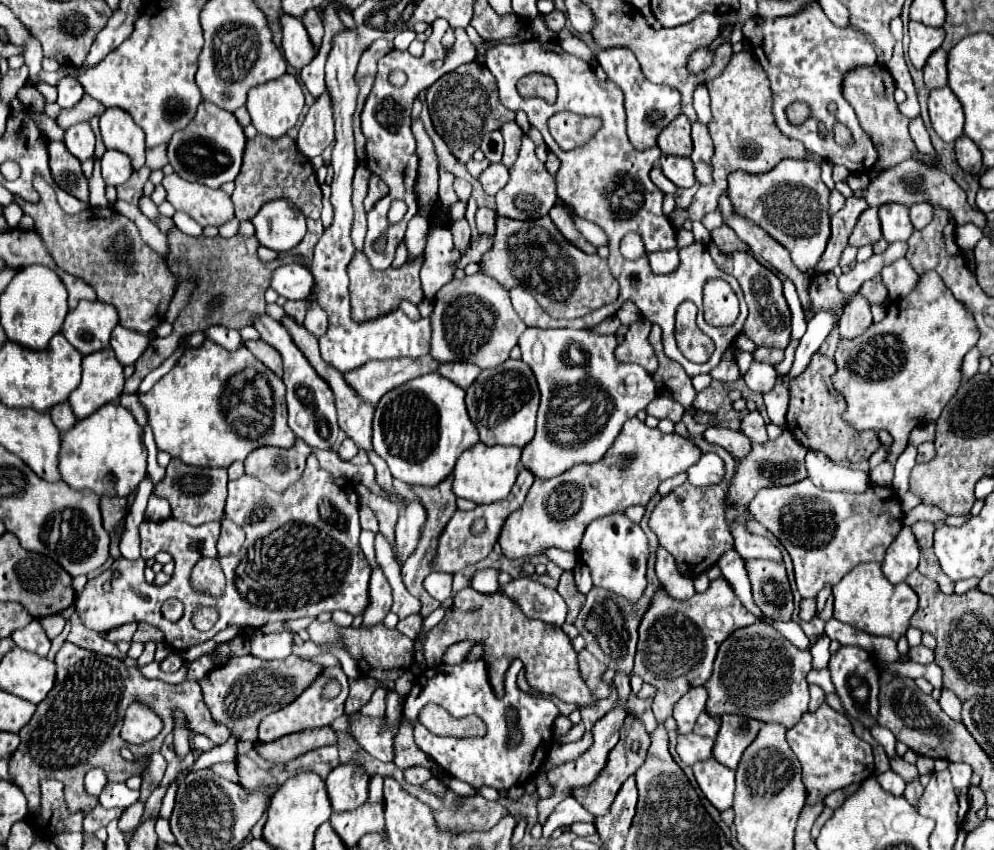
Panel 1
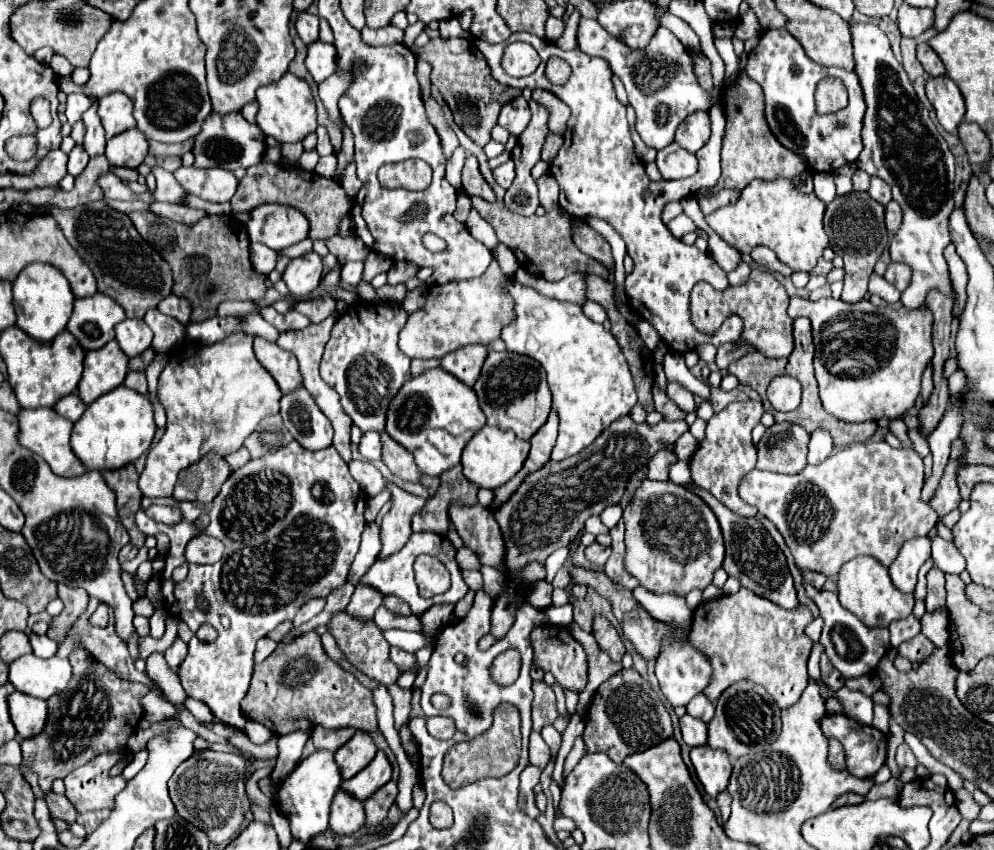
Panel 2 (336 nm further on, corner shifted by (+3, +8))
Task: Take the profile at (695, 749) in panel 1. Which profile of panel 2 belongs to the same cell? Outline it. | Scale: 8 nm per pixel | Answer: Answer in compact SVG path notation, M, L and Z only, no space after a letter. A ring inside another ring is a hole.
M684 715L680 719L680 729L682 729L682 739L688 747L698 747L698 745L706 745L706 737L708 737L708 729L706 723L700 719L694 719L690 715Z

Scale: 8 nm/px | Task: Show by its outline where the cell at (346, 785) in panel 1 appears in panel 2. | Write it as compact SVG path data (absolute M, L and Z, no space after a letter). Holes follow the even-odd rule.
M356 731L356 735L336 751L336 765L340 769L342 779L354 777L358 771L362 771L376 755L376 745L370 739L368 733Z

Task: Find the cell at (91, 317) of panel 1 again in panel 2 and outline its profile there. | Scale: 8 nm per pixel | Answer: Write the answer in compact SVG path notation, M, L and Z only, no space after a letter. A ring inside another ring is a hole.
M104 293L76 299L66 329L86 349L100 349L114 339L114 325L124 321L124 309Z

